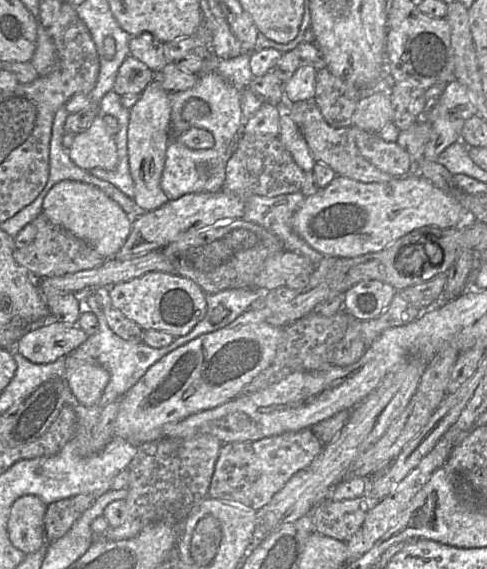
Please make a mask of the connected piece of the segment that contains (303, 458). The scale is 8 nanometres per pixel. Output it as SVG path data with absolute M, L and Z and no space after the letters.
M342 410L297 432L286 432L257 441L222 444L209 487L209 497L261 510L294 474L307 467L336 439L350 414L351 410Z

